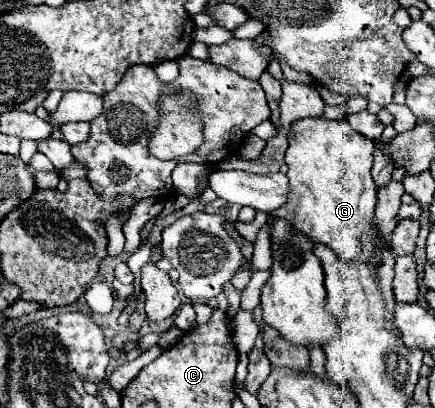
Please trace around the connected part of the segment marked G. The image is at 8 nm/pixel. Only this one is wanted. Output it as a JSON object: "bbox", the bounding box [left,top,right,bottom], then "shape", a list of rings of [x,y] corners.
{"bbox":[271,117,377,261],"shape":[[[307,117],[293,123],[295,137],[289,141],[285,163],[289,165],[287,177],[291,185],[291,197],[283,209],[277,209],[271,217],[283,217],[295,225],[301,233],[307,233],[315,243],[327,245],[337,251],[345,261],[353,261],[361,255],[361,235],[373,227],[377,189],[371,179],[373,165],[373,141],[359,137],[353,129],[347,129],[347,121],[327,121],[321,117]]]}

